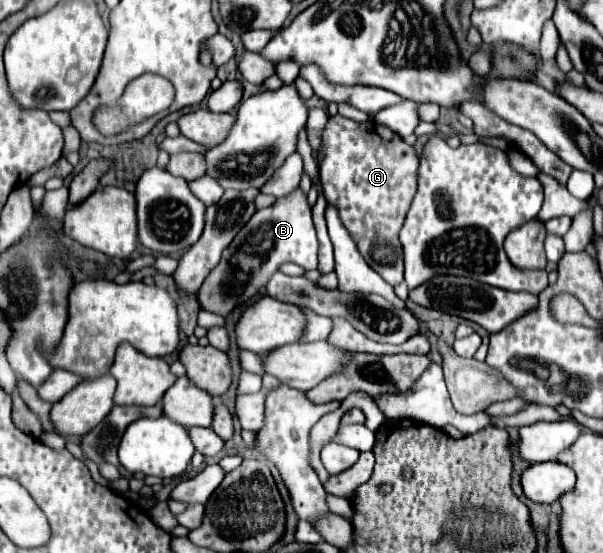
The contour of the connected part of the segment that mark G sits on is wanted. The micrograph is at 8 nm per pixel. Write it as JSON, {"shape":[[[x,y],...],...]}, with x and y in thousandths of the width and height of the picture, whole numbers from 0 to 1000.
{"shape":[[[567,208],[547,212],[531,259],[531,324],[541,363],[564,378],[564,396],[594,443],[607,476],[647,515],[660,515],[670,494],[660,418],[690,349],[693,280],[667,251],[627,226],[590,222]]]}

